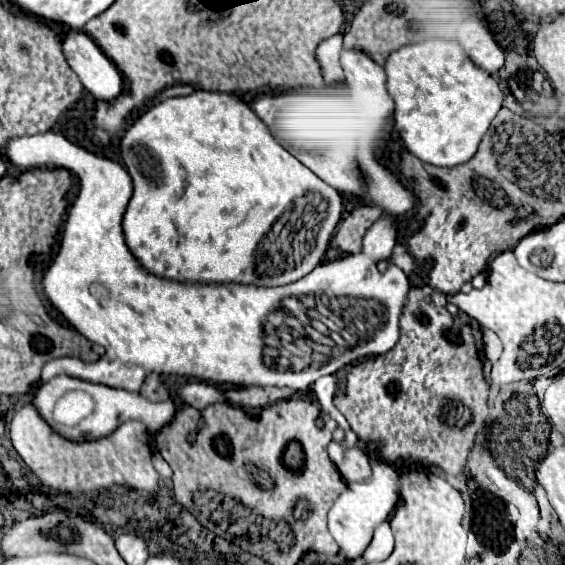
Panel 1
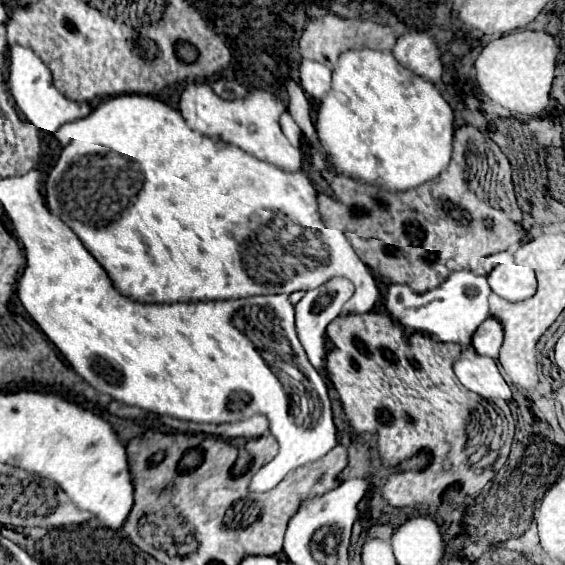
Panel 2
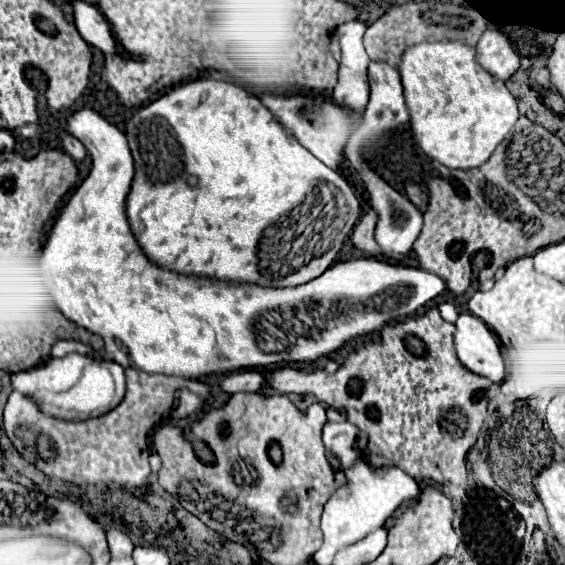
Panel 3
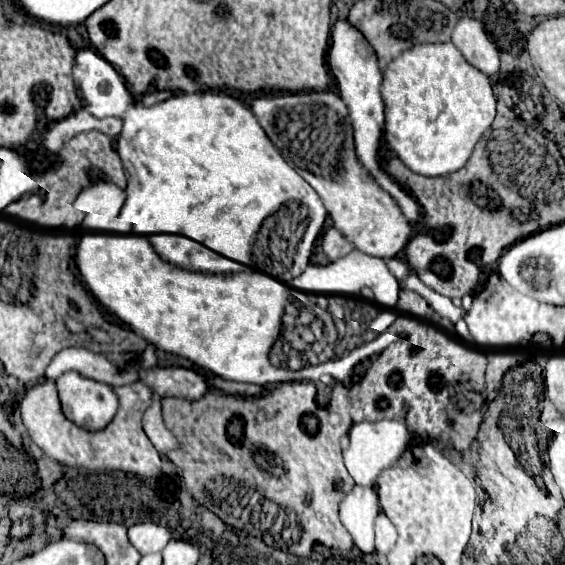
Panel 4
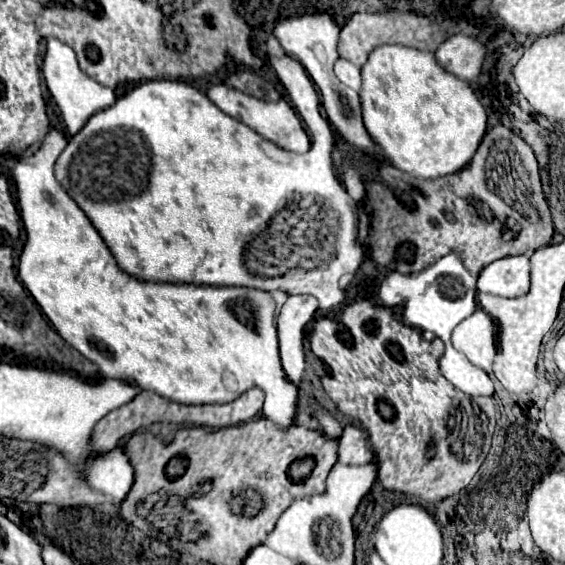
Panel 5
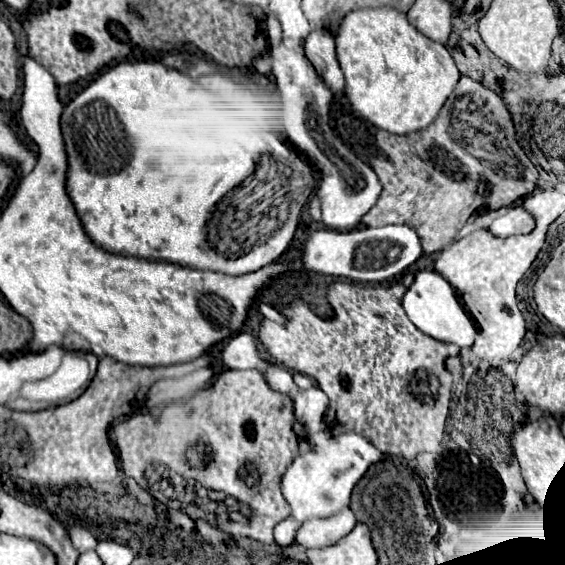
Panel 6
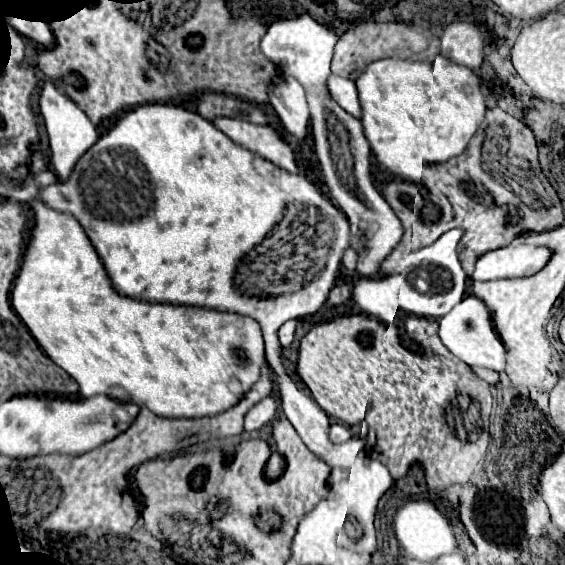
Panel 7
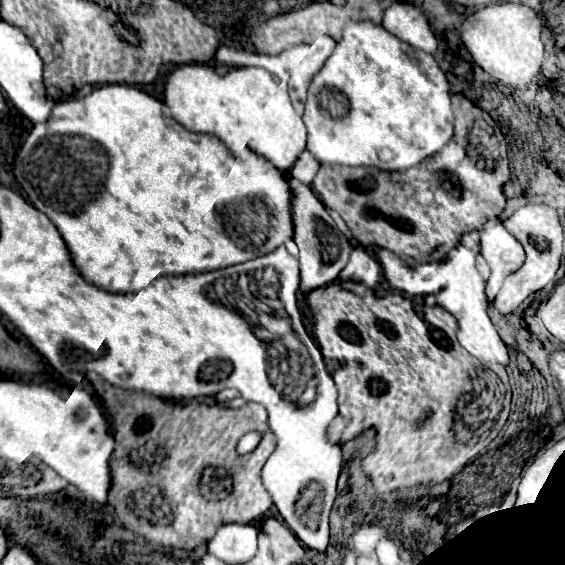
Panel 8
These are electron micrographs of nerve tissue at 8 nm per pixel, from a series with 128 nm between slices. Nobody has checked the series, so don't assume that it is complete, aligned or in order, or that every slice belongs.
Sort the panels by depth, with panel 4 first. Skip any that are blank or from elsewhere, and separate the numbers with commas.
4, 1, 3, 6, 7, 5, 2, 8

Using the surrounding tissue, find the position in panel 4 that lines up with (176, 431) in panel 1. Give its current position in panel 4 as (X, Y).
(186, 423)

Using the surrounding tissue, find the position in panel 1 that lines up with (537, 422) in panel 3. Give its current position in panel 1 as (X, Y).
(537, 414)

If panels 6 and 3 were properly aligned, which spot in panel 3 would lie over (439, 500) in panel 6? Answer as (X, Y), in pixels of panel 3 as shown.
(463, 539)

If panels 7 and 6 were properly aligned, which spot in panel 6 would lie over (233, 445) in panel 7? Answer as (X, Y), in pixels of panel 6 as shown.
(203, 400)

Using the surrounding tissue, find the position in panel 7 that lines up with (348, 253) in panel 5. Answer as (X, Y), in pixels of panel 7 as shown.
(340, 268)

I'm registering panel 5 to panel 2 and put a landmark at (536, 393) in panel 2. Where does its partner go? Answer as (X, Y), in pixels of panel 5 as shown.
(527, 394)

